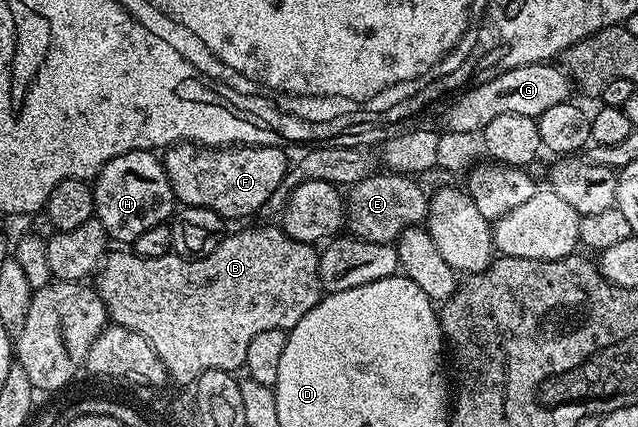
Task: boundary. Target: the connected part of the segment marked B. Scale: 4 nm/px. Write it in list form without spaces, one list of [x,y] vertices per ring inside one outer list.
[[[274,227],[274,229],[242,229],[239,233],[227,232],[226,236],[222,238],[222,242],[216,247],[216,251],[212,251],[212,255],[204,255],[200,259],[192,259],[191,261],[187,257],[177,257],[173,251],[160,259],[144,259],[132,251],[111,252],[96,274],[96,280],[98,280],[96,288],[106,308],[107,318],[113,324],[128,327],[128,331],[136,331],[136,335],[144,335],[144,339],[148,339],[148,343],[152,343],[152,351],[156,351],[156,355],[160,355],[169,380],[171,382],[179,381],[180,384],[188,384],[187,386],[189,386],[191,383],[197,382],[198,377],[204,375],[204,371],[212,371],[213,369],[241,370],[246,364],[248,347],[252,344],[252,339],[256,339],[256,335],[260,335],[260,331],[272,331],[273,329],[288,331],[292,327],[296,327],[296,323],[300,323],[300,319],[304,319],[304,315],[308,315],[308,311],[312,311],[312,307],[316,307],[316,303],[324,296],[324,290],[320,283],[318,254],[319,250],[314,245],[292,239],[278,227]]]

